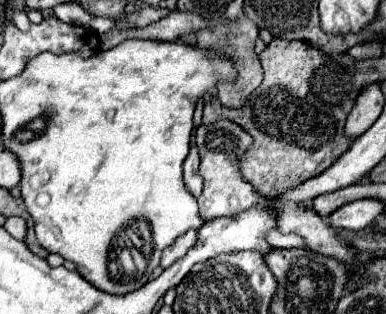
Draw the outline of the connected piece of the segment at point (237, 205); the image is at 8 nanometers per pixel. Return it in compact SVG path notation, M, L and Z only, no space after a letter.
M217 120L209 126L201 124L195 130L195 144L199 148L201 154L201 176L205 180L203 192L197 198L199 202L199 214L203 220L215 220L215 218L223 218L223 216L237 216L245 210L249 210L251 206L257 204L267 204L269 198L261 196L241 174L239 170L239 160L243 158L243 154L251 148L253 138L235 122L231 120Z

